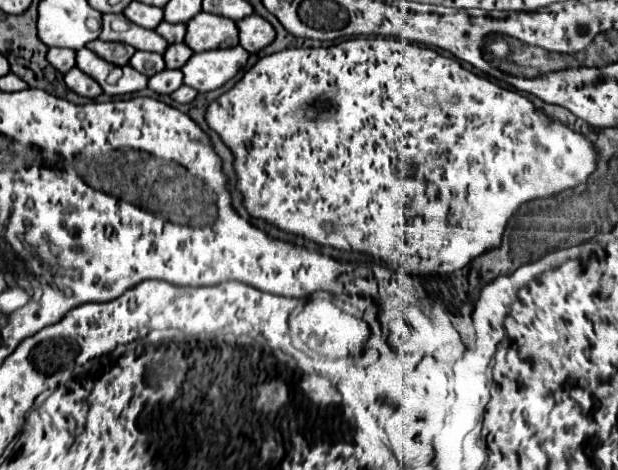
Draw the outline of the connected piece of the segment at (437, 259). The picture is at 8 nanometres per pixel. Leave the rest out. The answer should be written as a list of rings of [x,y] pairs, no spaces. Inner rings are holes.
[[[351,38],[329,48],[287,48],[265,56],[251,70],[247,70],[245,76],[229,92],[209,104],[207,122],[235,154],[235,170],[239,176],[237,188],[241,190],[245,208],[251,216],[263,218],[287,232],[301,234],[317,244],[367,252],[375,260],[383,260],[395,268],[409,264],[409,274],[445,276],[467,266],[475,256],[499,246],[507,220],[523,202],[577,186],[595,170],[597,160],[597,152],[589,140],[585,140],[585,136],[569,130],[549,116],[539,114],[523,94],[517,94],[517,90],[501,88],[487,78],[465,70],[454,57],[437,54],[435,50],[423,48],[414,42],[389,38]],[[345,166],[349,170],[357,170],[357,186],[353,186],[353,198],[345,192]],[[363,184],[369,184],[367,188],[373,190],[371,198],[361,194],[359,186],[363,188]]]

